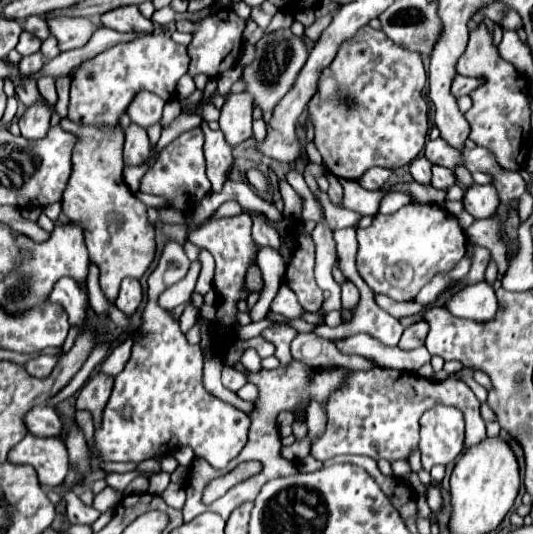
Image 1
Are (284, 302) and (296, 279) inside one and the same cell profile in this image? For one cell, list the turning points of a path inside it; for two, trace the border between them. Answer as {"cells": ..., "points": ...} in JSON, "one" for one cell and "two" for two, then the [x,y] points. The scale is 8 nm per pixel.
{"cells":"two","points":[[284,283],[294,292],[298,302],[302,305],[302,308],[307,309],[307,312]]}

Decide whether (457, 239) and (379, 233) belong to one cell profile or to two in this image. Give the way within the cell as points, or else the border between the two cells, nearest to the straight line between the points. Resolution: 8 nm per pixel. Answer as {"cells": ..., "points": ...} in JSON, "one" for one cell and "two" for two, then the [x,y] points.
{"cells":"one","points":[[440,244]]}

